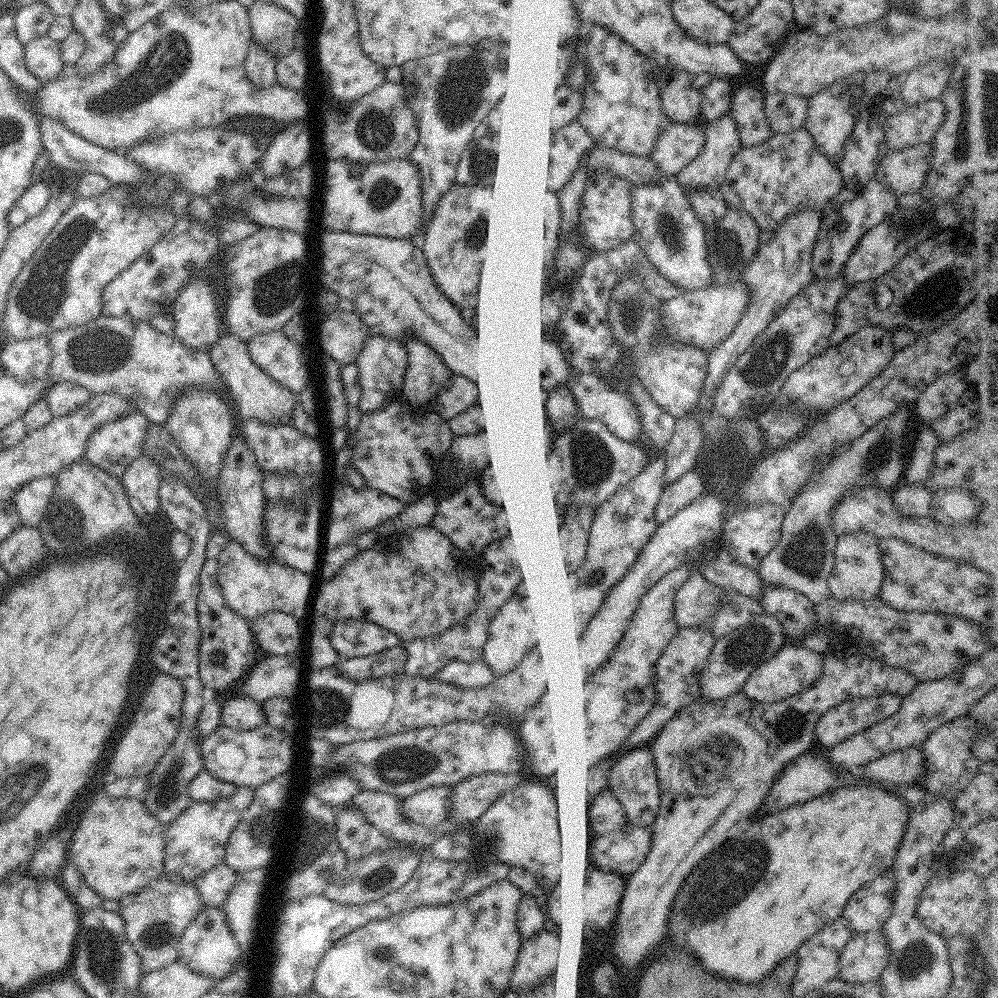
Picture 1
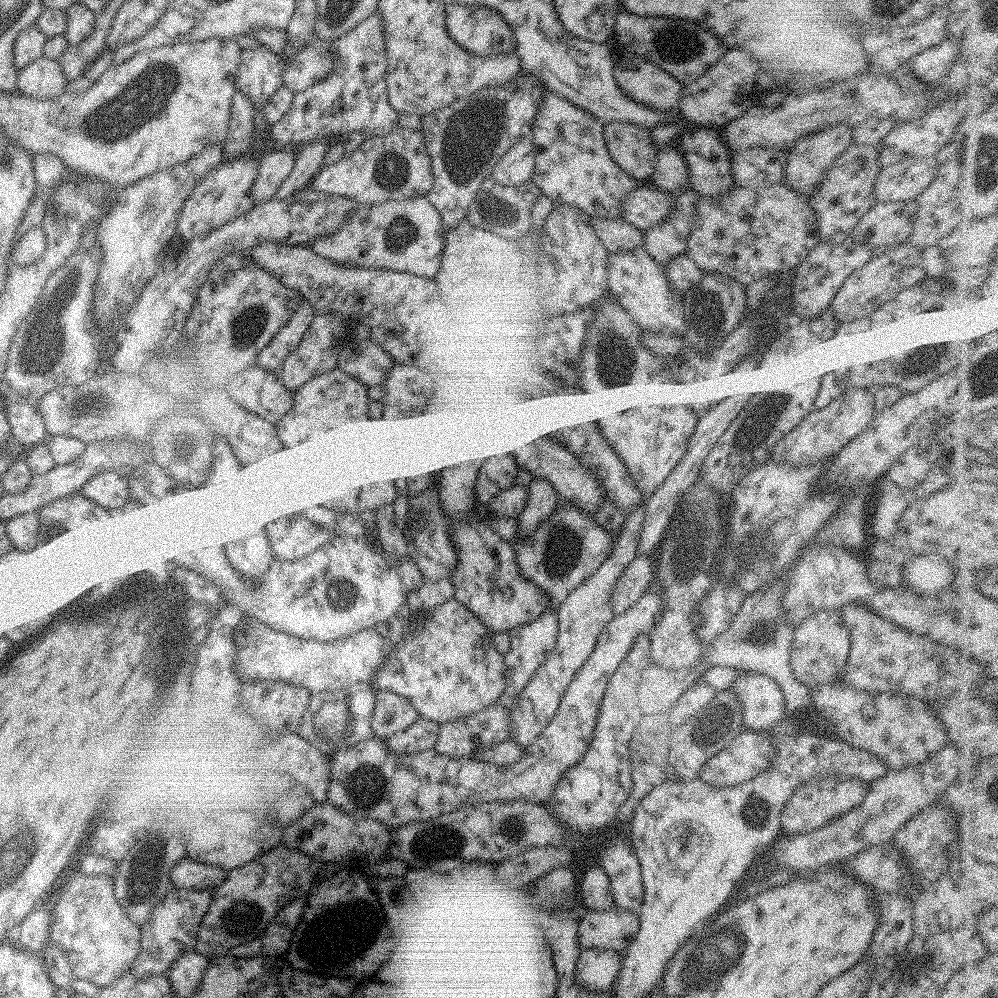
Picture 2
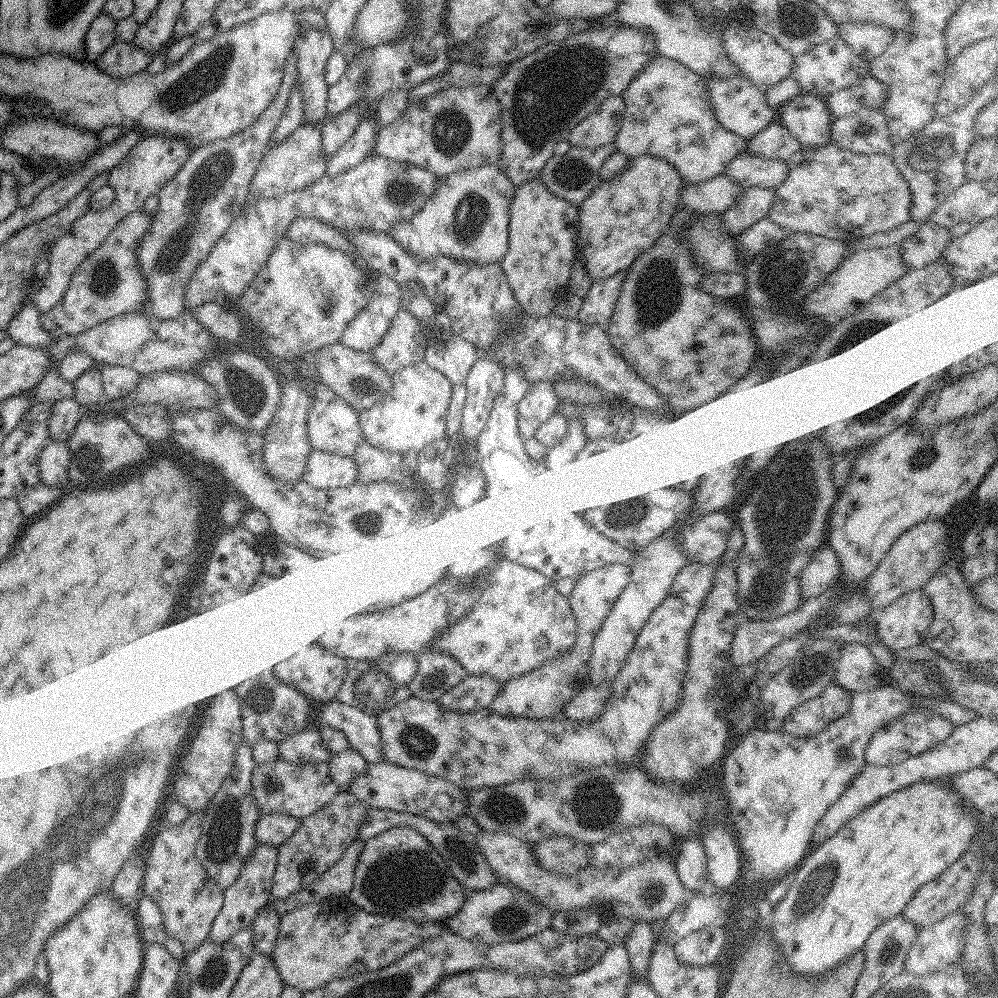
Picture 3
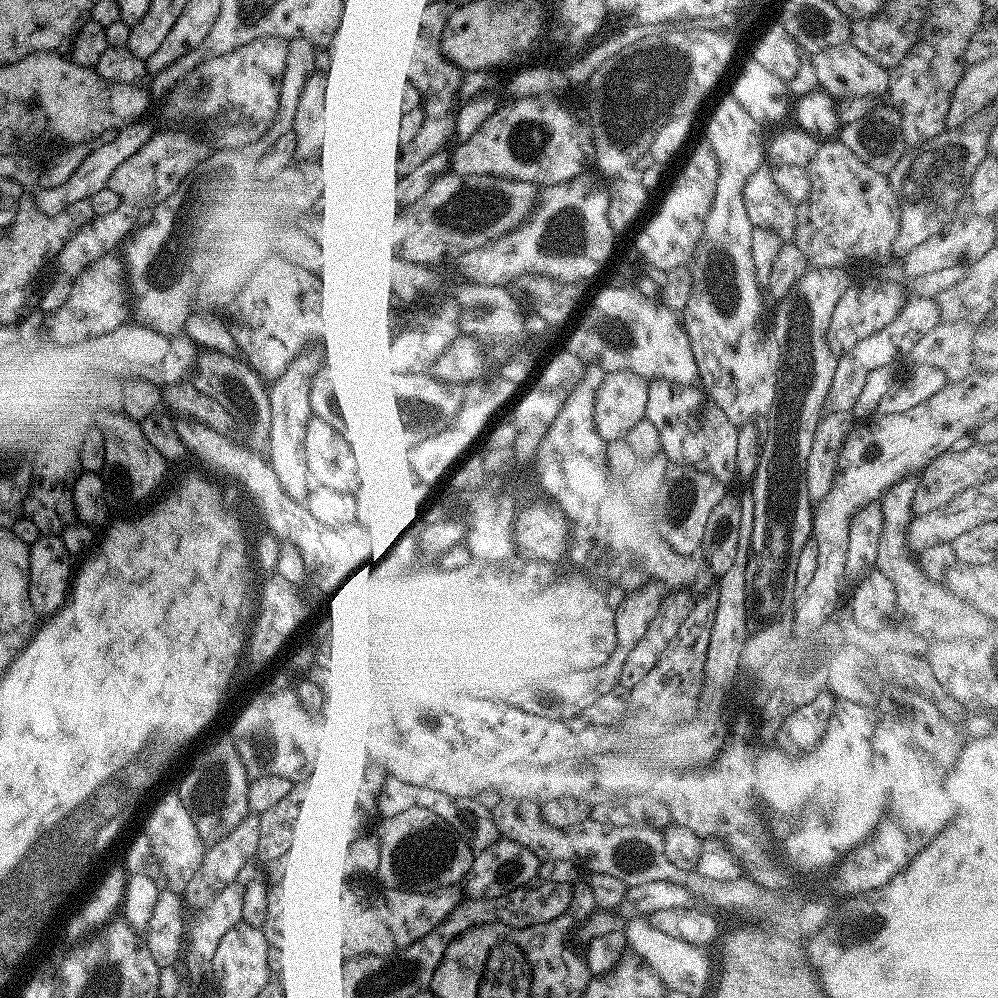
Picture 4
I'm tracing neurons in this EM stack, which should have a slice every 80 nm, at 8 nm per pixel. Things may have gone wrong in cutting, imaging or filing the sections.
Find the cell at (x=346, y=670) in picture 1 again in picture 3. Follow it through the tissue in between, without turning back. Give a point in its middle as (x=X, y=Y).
(x=475, y=693)

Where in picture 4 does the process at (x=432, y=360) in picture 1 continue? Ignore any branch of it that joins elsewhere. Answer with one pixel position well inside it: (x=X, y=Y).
(x=607, y=533)

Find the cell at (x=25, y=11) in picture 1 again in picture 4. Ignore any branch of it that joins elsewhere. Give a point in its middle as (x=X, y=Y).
(x=89, y=46)

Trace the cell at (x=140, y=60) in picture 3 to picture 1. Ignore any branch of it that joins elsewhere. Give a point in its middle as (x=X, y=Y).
(x=42, y=56)

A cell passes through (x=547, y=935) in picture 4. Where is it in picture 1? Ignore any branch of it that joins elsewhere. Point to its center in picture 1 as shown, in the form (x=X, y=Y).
(x=464, y=951)

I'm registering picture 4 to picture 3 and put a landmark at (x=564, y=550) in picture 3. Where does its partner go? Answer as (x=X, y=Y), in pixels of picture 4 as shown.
(x=620, y=548)

